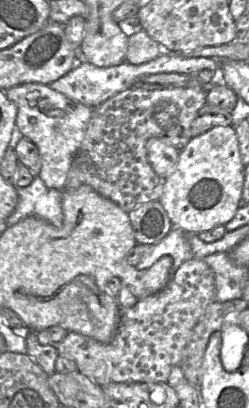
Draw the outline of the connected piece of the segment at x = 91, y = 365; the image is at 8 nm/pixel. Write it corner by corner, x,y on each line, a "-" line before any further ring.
193,257
189,260
184,261
176,270
174,275
170,278
168,283
165,285
163,289
161,289
159,292
138,299
136,304
129,308
121,308
120,310
120,318
119,323
116,329
116,332
111,339
111,341
107,343
100,342
90,336
83,335
78,332
67,332
65,338
58,344
55,344
58,350
58,354
62,355
64,357
70,358
76,362
77,370
89,377
92,381
97,383
98,385
106,385
108,383
113,382
167,382
168,377
170,375
170,371
173,366
179,365
181,363
182,358
182,352
184,348
186,347
194,326
196,325
199,317
202,315
206,307
216,299
216,285
215,285
215,276
212,271
212,269
209,267
209,265
202,259
198,257

